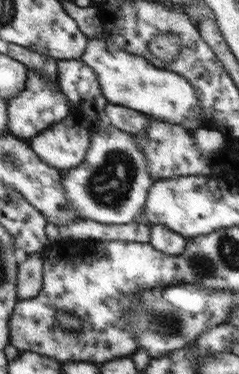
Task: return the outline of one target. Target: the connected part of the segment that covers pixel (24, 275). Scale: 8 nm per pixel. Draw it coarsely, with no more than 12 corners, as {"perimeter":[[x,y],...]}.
{"perimeter":[[32,253],[19,268],[21,299],[45,288],[45,260]]}

